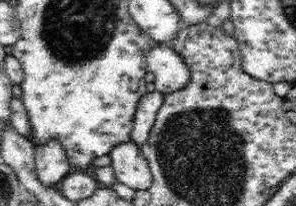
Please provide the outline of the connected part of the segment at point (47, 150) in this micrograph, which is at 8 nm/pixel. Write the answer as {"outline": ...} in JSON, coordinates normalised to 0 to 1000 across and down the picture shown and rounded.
{"outline":[[[189,670],[135,689],[115,718],[118,830],[132,879],[179,908],[240,825],[240,791],[216,709]]]}

